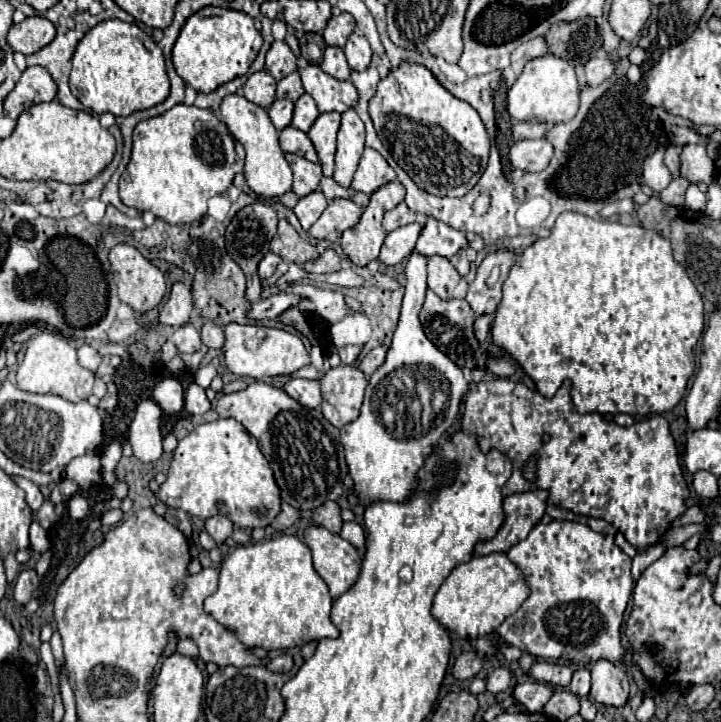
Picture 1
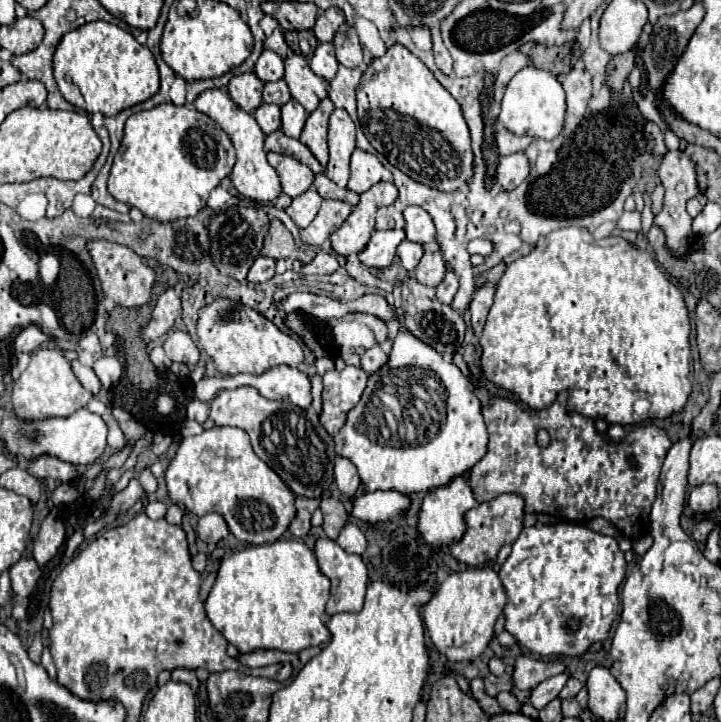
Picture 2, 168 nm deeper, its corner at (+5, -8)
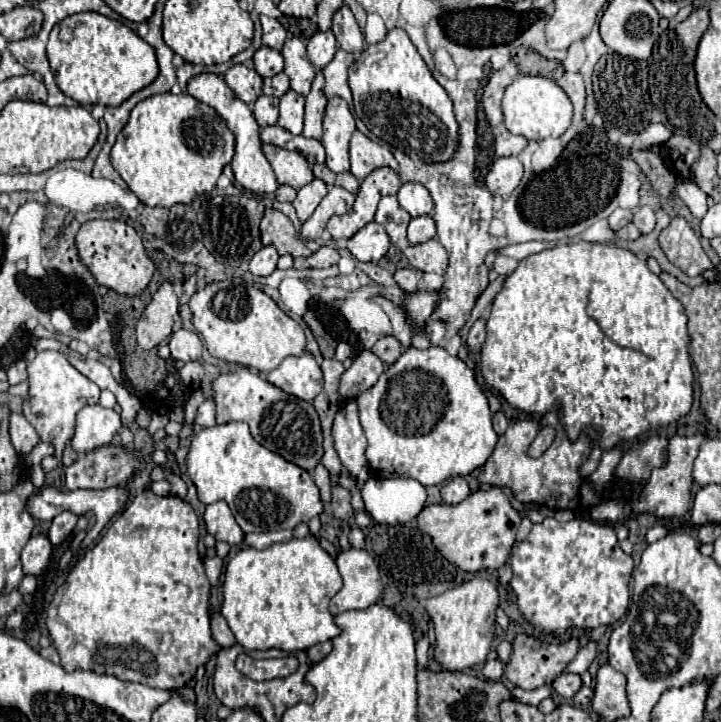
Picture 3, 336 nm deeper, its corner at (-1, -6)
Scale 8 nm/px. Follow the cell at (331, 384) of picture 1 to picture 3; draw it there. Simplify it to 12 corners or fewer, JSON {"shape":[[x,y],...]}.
{"shape":[[360,352],[340,376],[342,402],[372,388],[384,362]]}

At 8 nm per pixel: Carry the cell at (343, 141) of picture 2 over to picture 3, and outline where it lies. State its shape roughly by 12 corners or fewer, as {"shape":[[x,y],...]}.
{"shape":[[342,98],[324,116],[326,166],[350,172],[350,136],[356,124]]}

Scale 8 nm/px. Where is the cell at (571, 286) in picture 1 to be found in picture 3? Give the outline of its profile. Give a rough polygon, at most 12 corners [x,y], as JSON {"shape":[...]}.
{"shape":[[524,258],[480,350],[602,450],[690,412],[688,316],[644,258]]}

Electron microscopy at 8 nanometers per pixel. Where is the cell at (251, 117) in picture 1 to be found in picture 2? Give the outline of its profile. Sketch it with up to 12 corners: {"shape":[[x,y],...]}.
{"shape":[[220,88],[192,104],[236,148],[230,180],[258,204],[282,192],[262,128]]}

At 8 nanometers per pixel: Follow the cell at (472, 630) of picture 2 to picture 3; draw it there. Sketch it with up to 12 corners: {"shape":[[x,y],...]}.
{"shape":[[474,576],[422,600],[434,658],[482,664],[496,630],[498,586]]}

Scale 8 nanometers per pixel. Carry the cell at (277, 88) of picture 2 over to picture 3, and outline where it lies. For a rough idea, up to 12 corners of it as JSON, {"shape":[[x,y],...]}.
{"shape":[[284,72],[264,78],[264,94],[282,98],[290,90]]}

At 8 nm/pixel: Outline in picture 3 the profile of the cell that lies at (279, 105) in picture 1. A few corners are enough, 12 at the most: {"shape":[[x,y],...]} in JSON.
{"shape":[[260,96],[254,116],[262,128],[278,122],[278,98]]}

